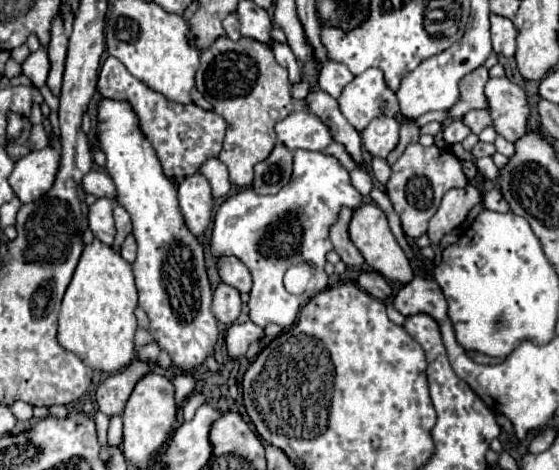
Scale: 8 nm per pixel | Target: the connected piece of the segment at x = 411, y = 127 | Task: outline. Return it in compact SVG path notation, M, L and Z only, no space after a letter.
M408 119L406 123L402 123L402 125L400 125L400 141L398 141L398 145L390 151L390 155L386 157L386 161L392 165L392 163L402 155L402 151L406 149L406 145L408 145L410 141L418 141L418 137L420 137L420 127L416 125L414 119Z

